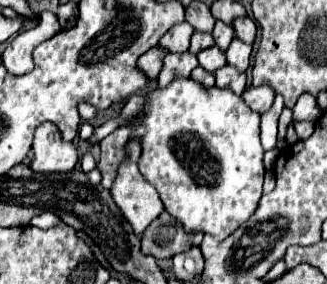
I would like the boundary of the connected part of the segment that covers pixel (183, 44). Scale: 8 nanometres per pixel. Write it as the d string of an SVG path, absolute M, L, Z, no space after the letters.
M184 21L184 23L176 25L174 29L170 29L170 31L160 39L160 45L166 47L170 53L182 53L182 51L188 51L192 33L194 33L192 25Z

